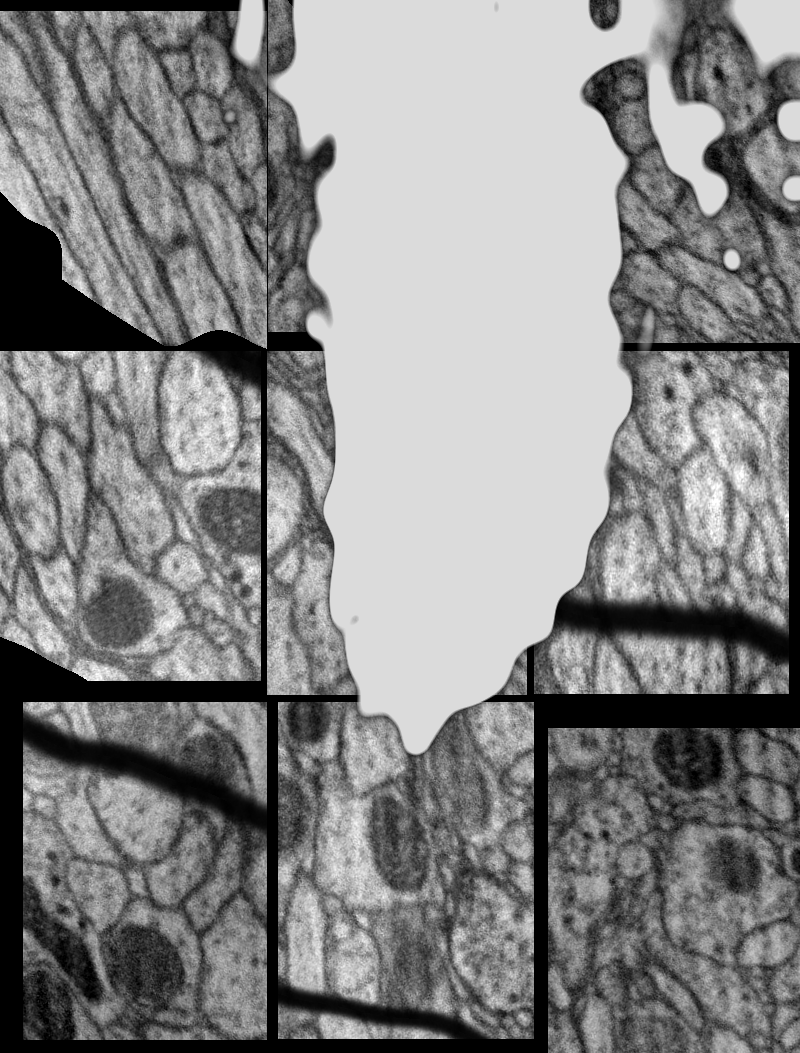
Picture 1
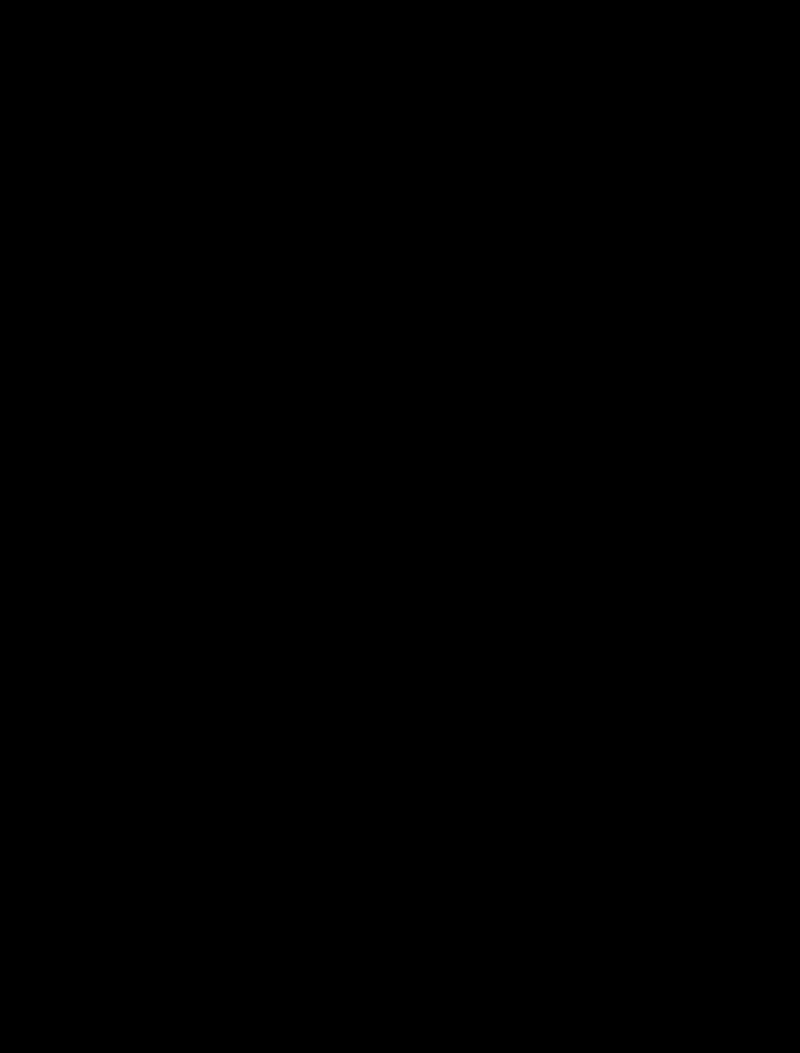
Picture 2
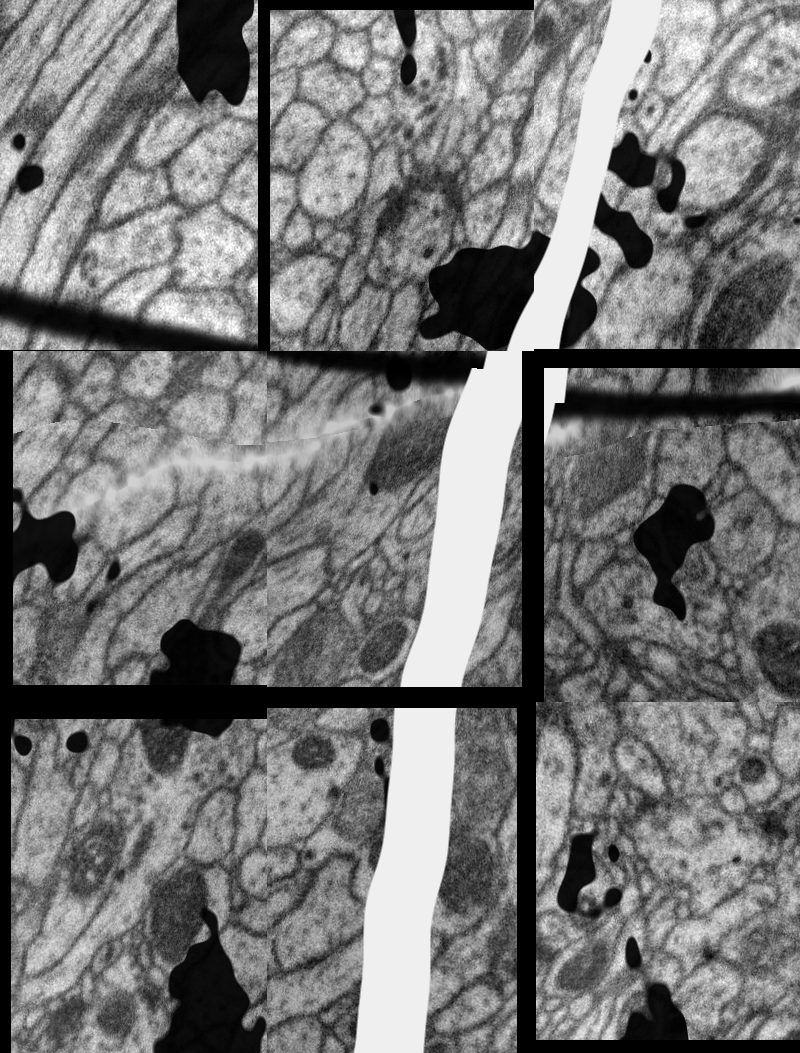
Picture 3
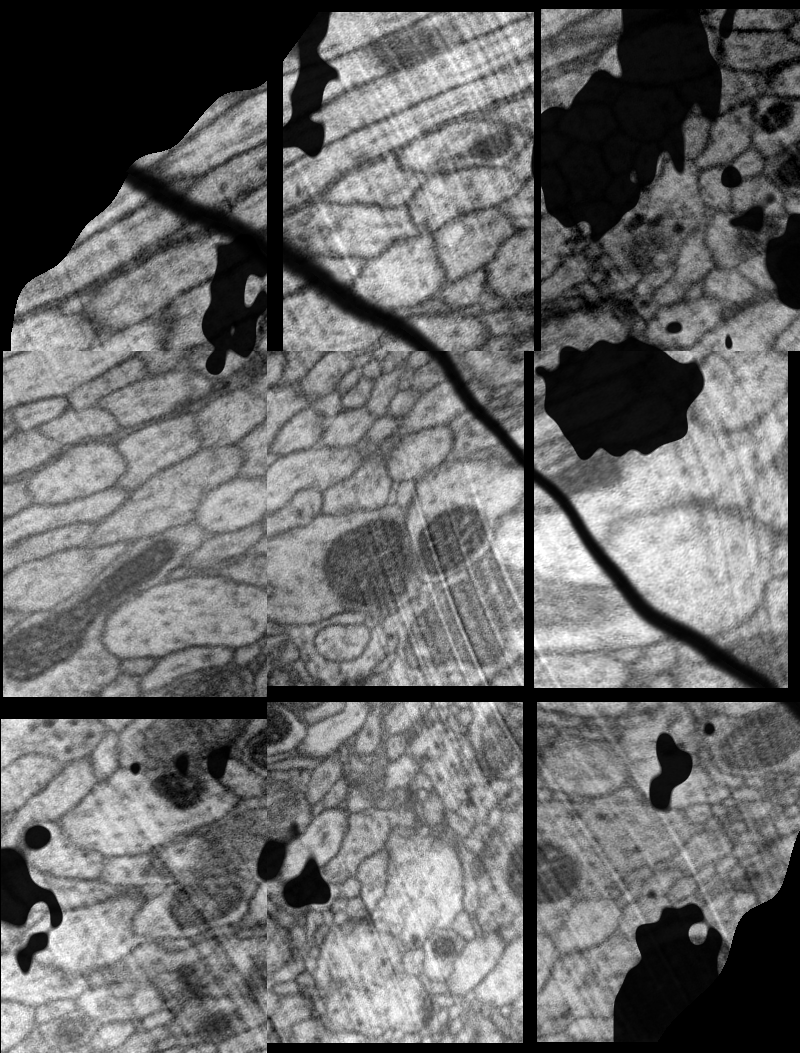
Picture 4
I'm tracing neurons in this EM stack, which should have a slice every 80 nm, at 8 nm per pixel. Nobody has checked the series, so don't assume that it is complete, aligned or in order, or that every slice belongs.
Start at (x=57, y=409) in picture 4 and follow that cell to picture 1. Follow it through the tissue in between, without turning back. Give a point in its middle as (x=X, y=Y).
(x=259, y=238)

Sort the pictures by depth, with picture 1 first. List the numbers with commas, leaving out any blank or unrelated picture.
1, 3, 4

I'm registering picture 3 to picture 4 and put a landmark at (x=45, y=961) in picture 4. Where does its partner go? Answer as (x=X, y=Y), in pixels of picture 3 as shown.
(x=300, y=968)

